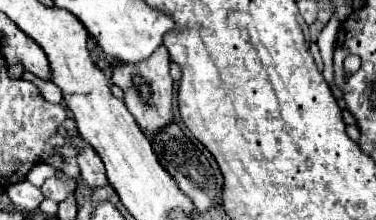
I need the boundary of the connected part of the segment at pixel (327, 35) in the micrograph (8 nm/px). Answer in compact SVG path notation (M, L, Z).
M332 17L328 21L328 25L322 29L320 37L318 37L318 47L320 47L320 55L322 55L322 61L324 61L324 79L328 81L328 85L332 85L332 93L336 99L342 99L342 89L338 89L334 85L334 69L332 69L332 53L334 53L334 45L336 45L336 37L338 37L338 27L340 27L340 21L336 17Z

